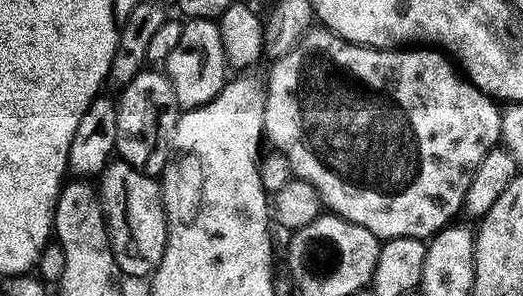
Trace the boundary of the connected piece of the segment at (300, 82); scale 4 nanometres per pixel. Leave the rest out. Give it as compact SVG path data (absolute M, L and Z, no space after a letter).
M311 28L306 31L301 39L298 40L297 46L294 46L285 51L281 55L282 59L275 64L270 70L270 82L268 78L268 85L266 86L266 111L264 112L264 128L266 133L264 135L265 141L270 142L275 151L279 154L283 154L291 162L291 168L293 170L293 177L295 179L312 184L312 188L316 188L318 195L322 197L322 205L331 215L348 220L352 224L356 224L360 228L368 228L368 232L372 232L372 236L376 236L383 243L391 242L397 238L420 238L423 240L433 239L434 235L439 234L447 226L451 225L455 221L454 218L459 213L463 213L466 197L470 191L470 185L472 180L476 176L476 172L480 168L480 164L485 158L494 150L502 141L502 116L503 111L500 109L499 103L495 99L491 98L489 94L478 90L472 83L469 82L459 71L456 69L455 63L451 61L445 53L439 52L434 48L395 48L392 50L373 50L367 46L353 46L352 43L346 42L340 36L336 36L331 30L325 28Z

